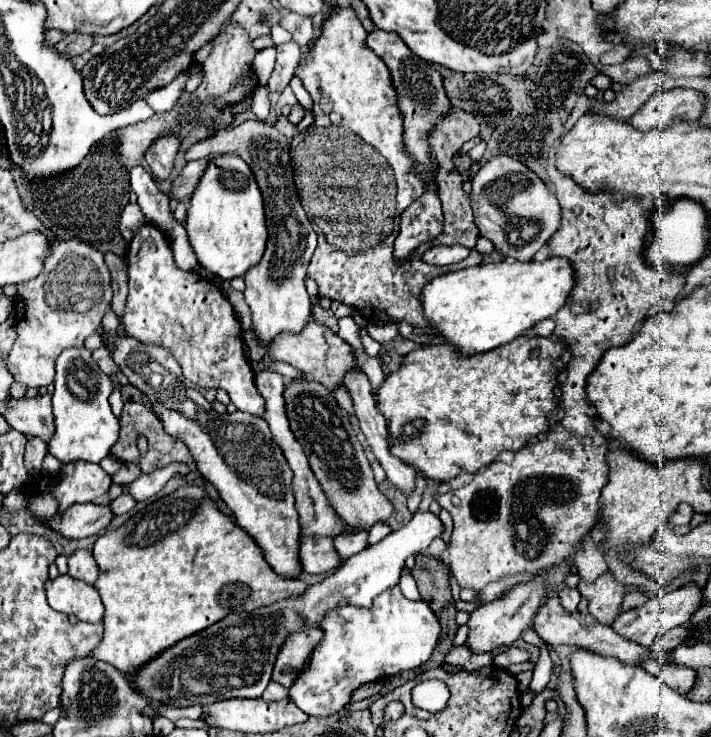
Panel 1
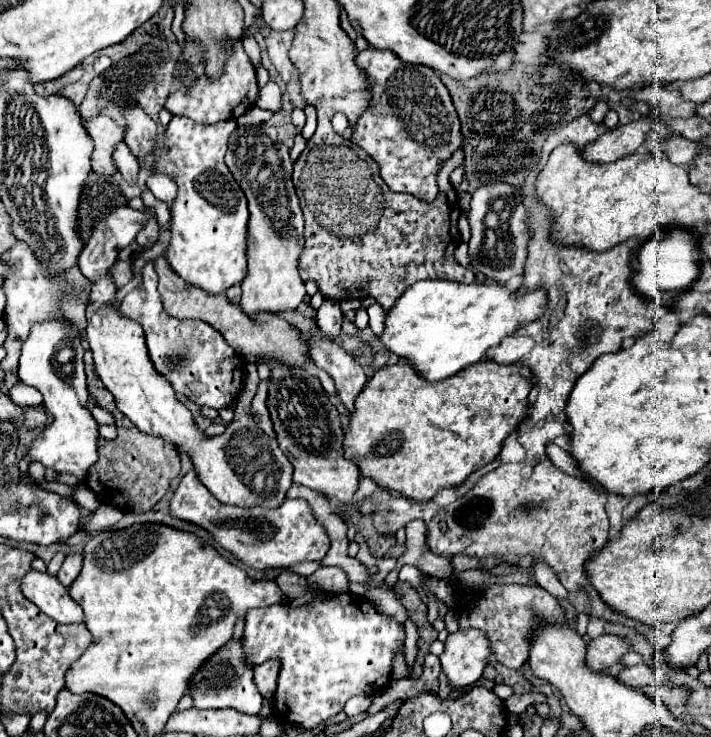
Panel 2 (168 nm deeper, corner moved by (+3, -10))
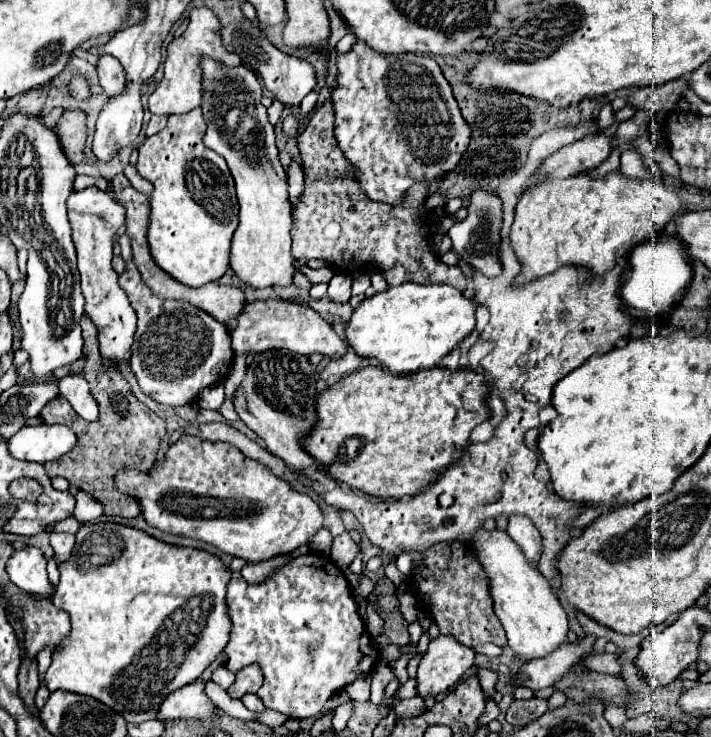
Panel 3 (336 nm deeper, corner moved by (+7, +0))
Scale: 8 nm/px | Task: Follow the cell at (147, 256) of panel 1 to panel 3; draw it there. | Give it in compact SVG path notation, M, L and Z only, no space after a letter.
M121 235L121 257L127 261L127 269L119 275L119 285L125 289L131 307L137 313L137 331L131 345L129 367L135 373L139 387L153 401L163 405L189 405L195 401L201 389L215 385L233 361L231 337L223 323L205 313L203 309L179 301L159 299L141 281L137 267L129 253L129 239Z

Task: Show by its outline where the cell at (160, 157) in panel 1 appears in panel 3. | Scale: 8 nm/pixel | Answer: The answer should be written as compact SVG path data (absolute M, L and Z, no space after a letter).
M101 53L97 57L97 65L95 65L97 73L99 73L99 83L105 89L105 93L109 97L113 97L113 93L121 93L121 85L125 83L125 77L121 73L121 65L117 65L117 59L111 55Z

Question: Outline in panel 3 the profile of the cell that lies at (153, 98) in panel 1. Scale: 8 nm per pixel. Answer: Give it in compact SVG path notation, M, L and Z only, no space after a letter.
M193 109L187 115L171 115L165 129L153 137L147 137L139 147L137 171L153 183L153 193L149 195L149 225L147 243L153 261L167 275L189 287L201 287L209 281L219 281L229 269L229 245L237 229L237 197L231 171L221 155L203 145L205 119L201 109Z

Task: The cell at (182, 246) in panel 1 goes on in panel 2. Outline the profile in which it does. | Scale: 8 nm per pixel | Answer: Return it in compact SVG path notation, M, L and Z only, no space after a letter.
M125 143L121 147L117 147L117 151L113 153L113 159L115 159L117 169L123 175L123 179L131 179L131 181L137 179L137 175L139 175L139 163L131 155L131 151L129 151L129 147Z

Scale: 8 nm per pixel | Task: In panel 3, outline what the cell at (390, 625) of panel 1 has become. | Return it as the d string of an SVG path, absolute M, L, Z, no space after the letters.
M307 553L297 559L289 559L261 583L247 583L239 571L233 571L231 581L227 583L227 603L233 629L229 645L223 649L227 655L225 667L229 671L239 671L245 665L257 663L263 673L263 685L259 687L257 697L267 709L285 713L293 719L305 719L321 713L335 691L353 683L357 677L371 673L379 657L363 627L363 619L355 607L345 575L323 553Z

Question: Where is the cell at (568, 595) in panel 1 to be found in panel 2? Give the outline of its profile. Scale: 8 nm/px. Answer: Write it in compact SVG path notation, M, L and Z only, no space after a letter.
M535 561L533 567L535 567L535 581L537 581L543 589L547 589L555 599L567 599L569 591L561 585L559 577L551 571L549 565L545 565L545 563L541 563L541 561Z

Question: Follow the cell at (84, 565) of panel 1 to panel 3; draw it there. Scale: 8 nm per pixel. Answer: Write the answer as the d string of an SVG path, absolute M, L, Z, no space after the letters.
M55 531L51 533L51 547L53 547L55 559L59 563L71 557L73 545L75 545L75 535L71 535L71 533L55 533Z

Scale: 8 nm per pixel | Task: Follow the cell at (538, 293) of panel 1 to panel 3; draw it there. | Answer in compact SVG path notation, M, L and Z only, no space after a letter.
M403 283L367 297L353 309L345 327L347 345L367 359L375 359L393 375L431 369L475 327L475 301L465 299L451 285Z

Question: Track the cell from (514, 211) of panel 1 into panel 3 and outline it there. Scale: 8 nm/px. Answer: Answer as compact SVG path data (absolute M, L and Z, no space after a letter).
M475 191L469 199L469 215L465 221L455 223L449 229L449 237L453 241L453 251L467 263L471 263L475 269L479 269L485 275L497 275L501 273L501 265L497 261L499 253L499 227L501 227L501 199L487 191Z

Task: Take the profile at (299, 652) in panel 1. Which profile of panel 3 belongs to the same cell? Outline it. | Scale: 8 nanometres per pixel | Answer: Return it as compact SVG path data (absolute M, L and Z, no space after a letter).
M249 665L235 673L235 683L227 689L227 695L231 699L241 699L247 693L257 693L261 683L261 671L255 665Z

